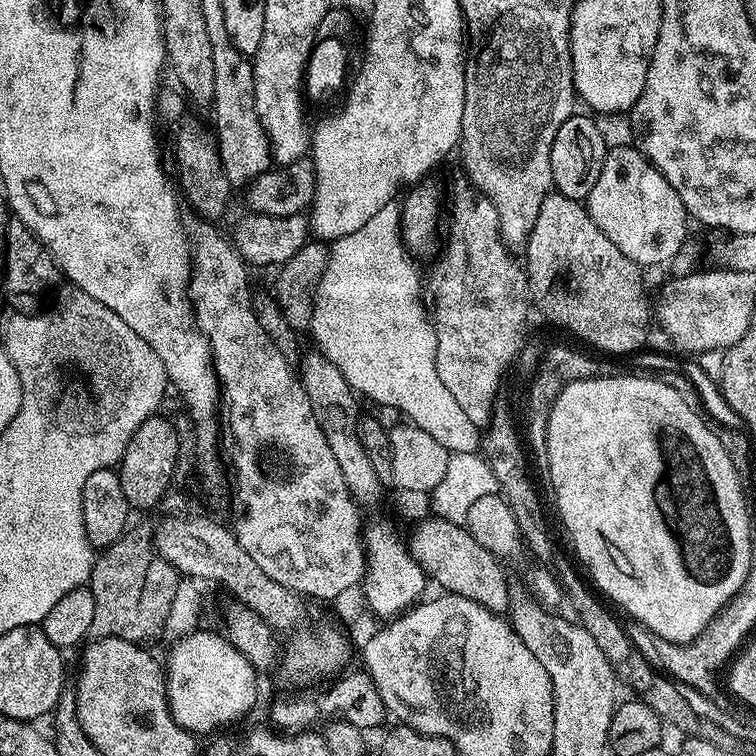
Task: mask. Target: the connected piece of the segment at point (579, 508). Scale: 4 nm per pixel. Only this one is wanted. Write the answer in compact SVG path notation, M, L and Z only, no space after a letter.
M599 374L586 380L570 381L561 388L548 411L548 476L552 479L553 490L556 491L556 508L560 511L560 520L572 539L572 548L576 551L577 558L588 567L588 572L592 575L591 583L605 597L608 595L618 607L625 608L637 625L643 625L668 643L688 644L706 630L711 620L719 615L728 601L742 588L750 570L754 543L752 524L748 521L748 504L744 501L744 488L740 485L742 477L735 472L715 431L708 429L709 421L699 411L686 406L672 386L652 374L622 375L624 374Z

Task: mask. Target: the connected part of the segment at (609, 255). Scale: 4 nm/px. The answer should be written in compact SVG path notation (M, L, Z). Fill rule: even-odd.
M555 190L549 192L547 198L542 202L542 210L538 210L538 222L534 222L534 230L530 230L528 235L528 243L526 245L528 251L528 260L526 259L526 271L528 273L528 290L530 293L531 303L545 316L548 320L553 320L560 328L565 328L568 332L573 332L580 342L587 340L595 341L595 344L601 344L604 348L621 349L625 354L638 353L645 347L644 344L648 340L648 316L650 320L650 300L648 304L648 296L644 293L644 276L641 265L636 264L630 258L626 258L622 254L622 250L618 250L618 246L614 246L614 242L610 242L610 238L606 238L606 234L602 234L602 230L598 230L598 226L594 226L594 218L590 218L587 207L581 201L574 198L566 198L561 192Z

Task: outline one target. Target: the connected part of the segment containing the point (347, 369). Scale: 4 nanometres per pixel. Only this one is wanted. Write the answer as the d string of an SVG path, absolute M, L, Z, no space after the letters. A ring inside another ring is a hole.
M393 202L382 206L382 210L378 210L378 214L374 214L374 218L370 218L370 222L366 222L366 226L362 226L362 230L354 230L354 234L346 234L342 239L331 245L328 253L328 265L320 276L320 281L316 283L310 329L310 335L316 339L315 347L322 354L326 354L326 358L330 358L330 362L334 362L334 366L338 366L338 370L342 370L346 382L350 382L352 391L361 397L369 396L373 405L378 405L381 400L452 400L454 396L454 394L450 393L450 390L446 390L446 386L442 386L442 378L438 378L438 370L436 369L436 328L432 325L430 312L425 301L424 304L420 301L422 276L420 280L420 268L412 261L411 255L413 256L413 253L400 231L400 204Z

